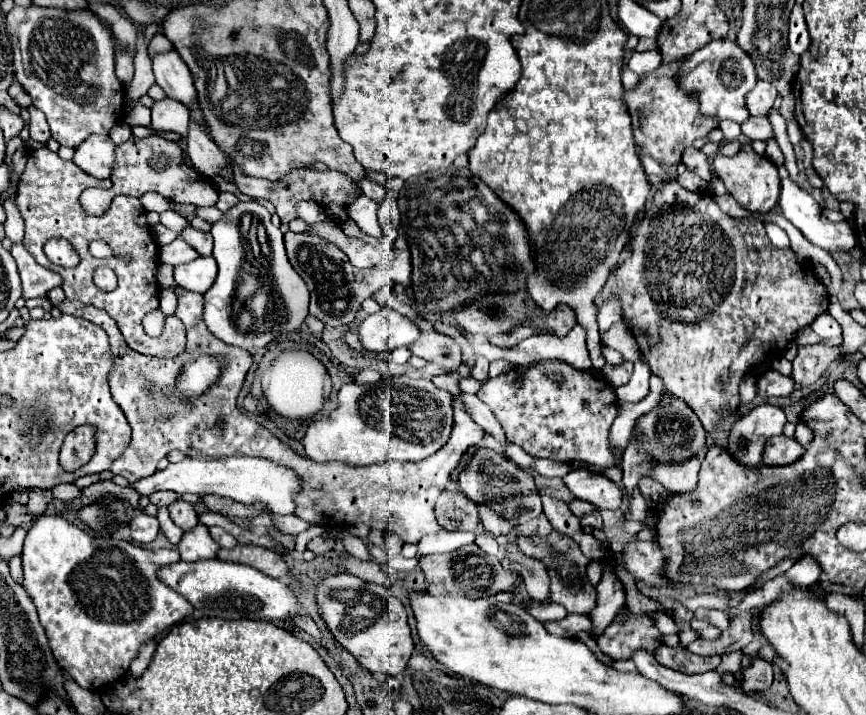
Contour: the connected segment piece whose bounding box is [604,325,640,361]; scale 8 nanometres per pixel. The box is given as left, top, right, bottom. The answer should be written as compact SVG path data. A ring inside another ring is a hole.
M614 325L610 329L610 337L604 337L604 343L608 347L618 349L626 361L636 361L640 357L638 345L636 345L632 333L626 329L626 325ZM616 327L620 327L620 329L616 329Z

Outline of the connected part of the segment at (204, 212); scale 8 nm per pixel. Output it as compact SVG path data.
M197 207L195 215L209 221L211 223L214 223L218 221L218 219L222 218L223 213L216 207Z

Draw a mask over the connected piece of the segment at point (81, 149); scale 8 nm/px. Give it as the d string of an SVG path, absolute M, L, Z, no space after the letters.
M90 135L76 147L72 161L88 175L106 179L110 177L110 169L114 163L114 147L116 145L108 135Z

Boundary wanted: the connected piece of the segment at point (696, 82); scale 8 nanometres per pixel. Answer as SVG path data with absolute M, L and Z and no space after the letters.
M716 39L704 45L702 49L694 51L680 69L680 85L688 91L700 93L700 111L704 115L714 115L718 119L732 119L742 123L748 117L746 109L746 93L756 85L754 63L750 55L742 51L730 39Z

